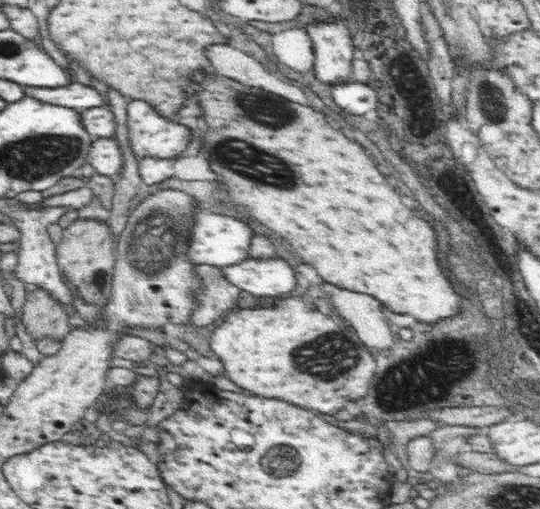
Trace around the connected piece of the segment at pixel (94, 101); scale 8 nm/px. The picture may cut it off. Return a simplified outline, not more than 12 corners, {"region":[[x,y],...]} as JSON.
{"region":[[92,86],[24,88],[25,96],[82,111],[102,107]]}

